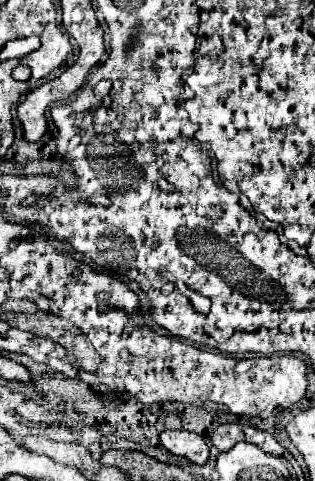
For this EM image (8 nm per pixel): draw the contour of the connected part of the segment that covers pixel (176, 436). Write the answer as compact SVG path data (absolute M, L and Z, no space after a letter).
M165 429L161 433L161 443L167 451L187 457L197 465L205 465L205 461L209 457L209 445L205 443L205 439L197 433L191 433L191 431Z

